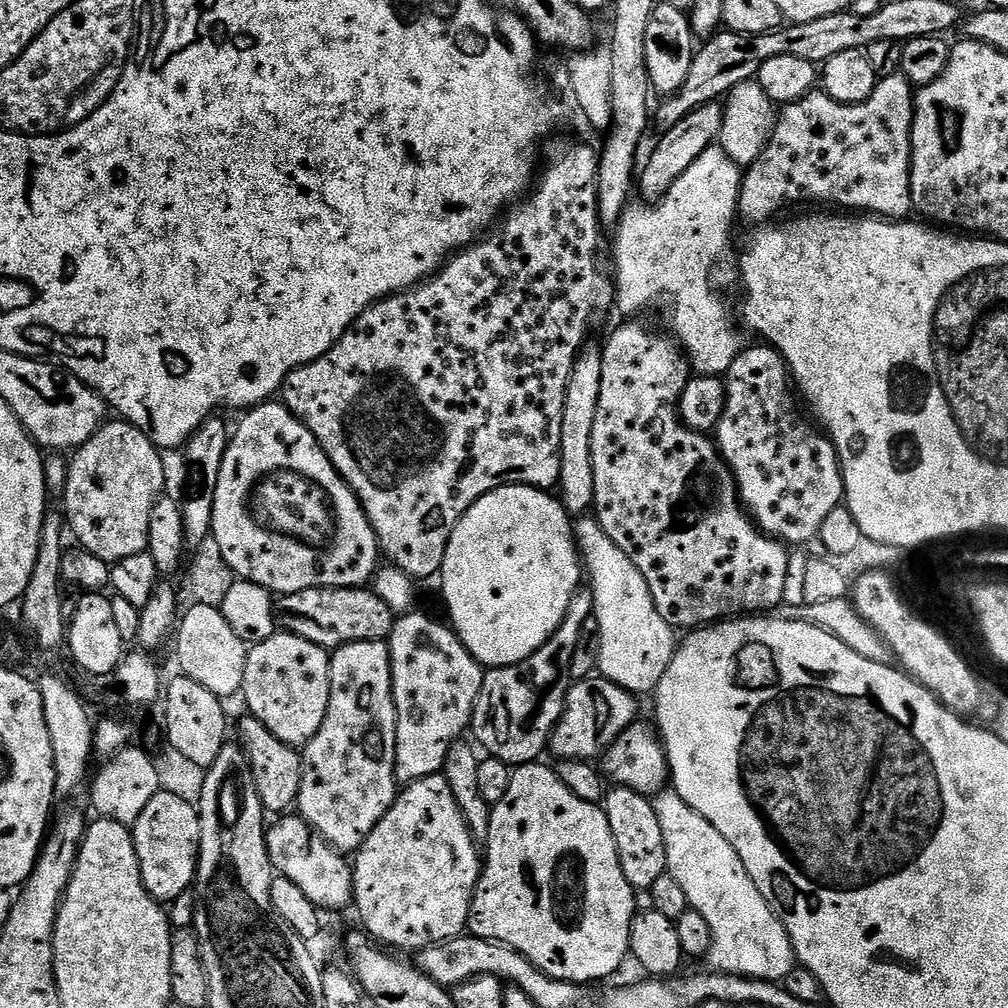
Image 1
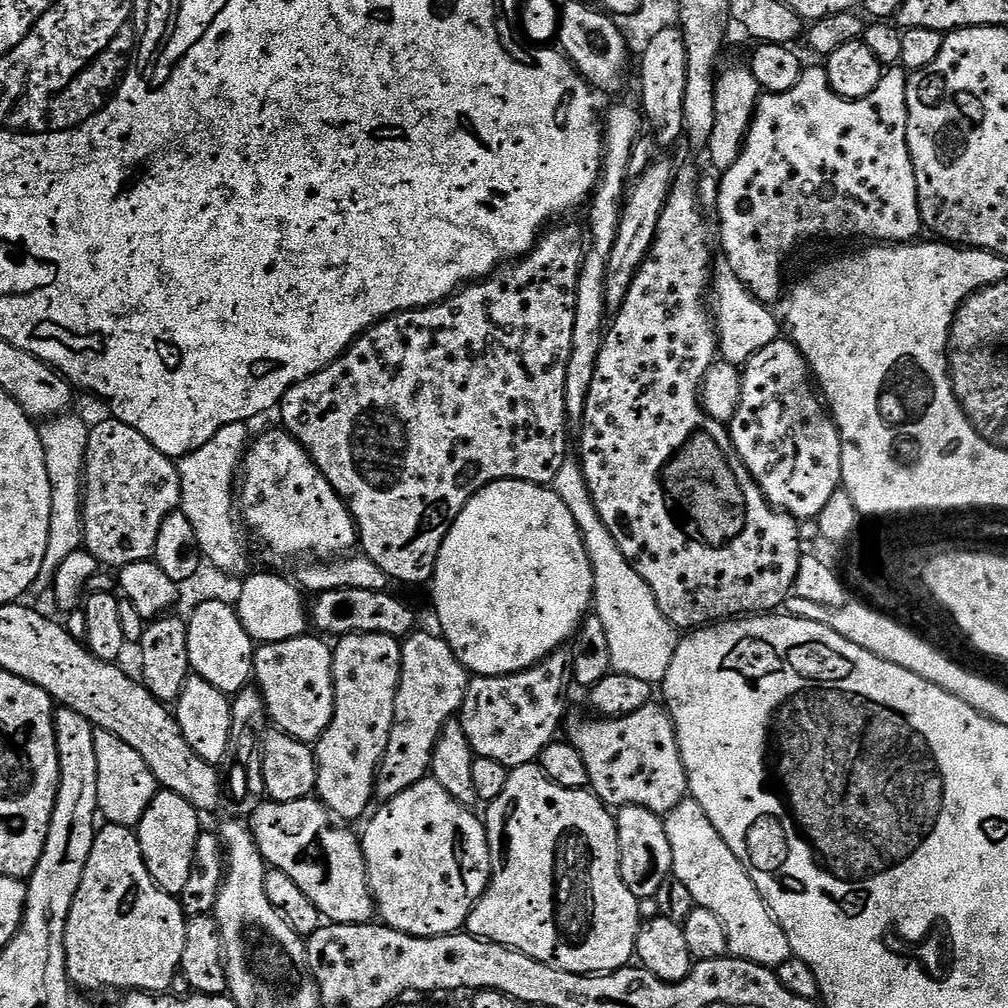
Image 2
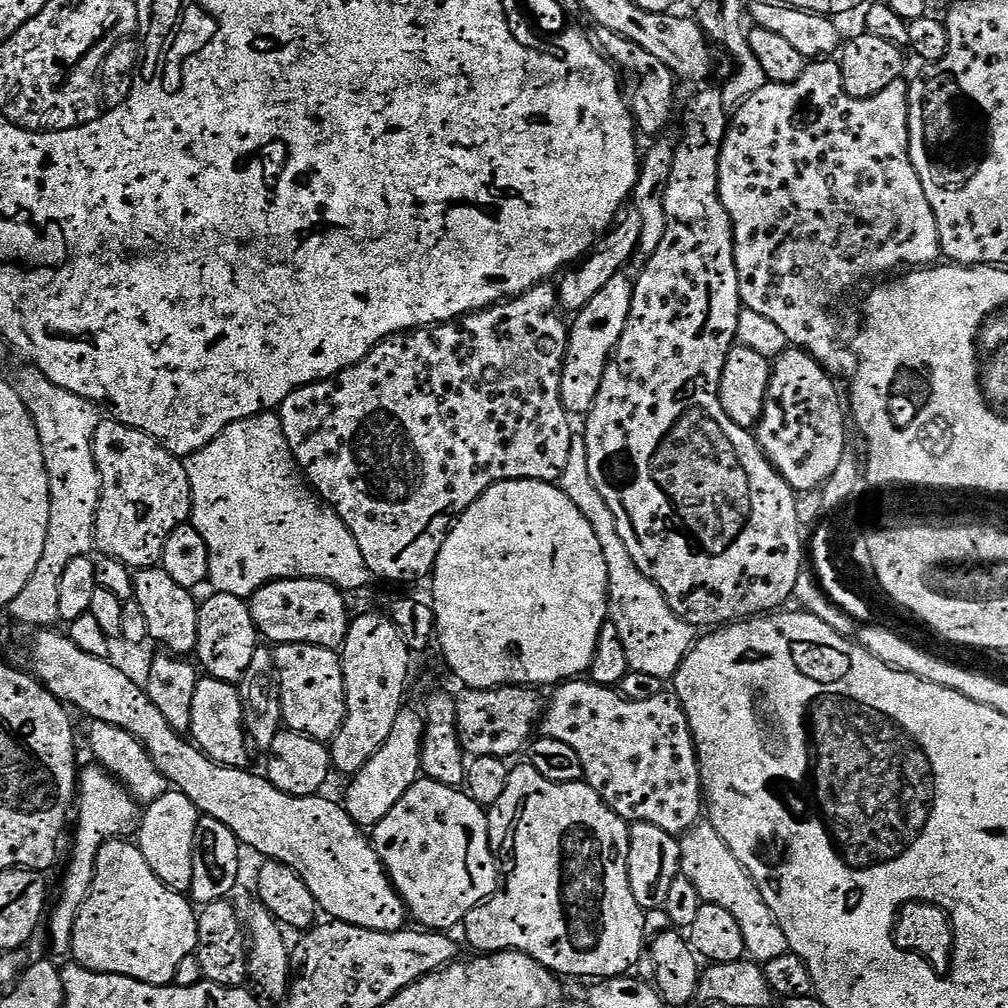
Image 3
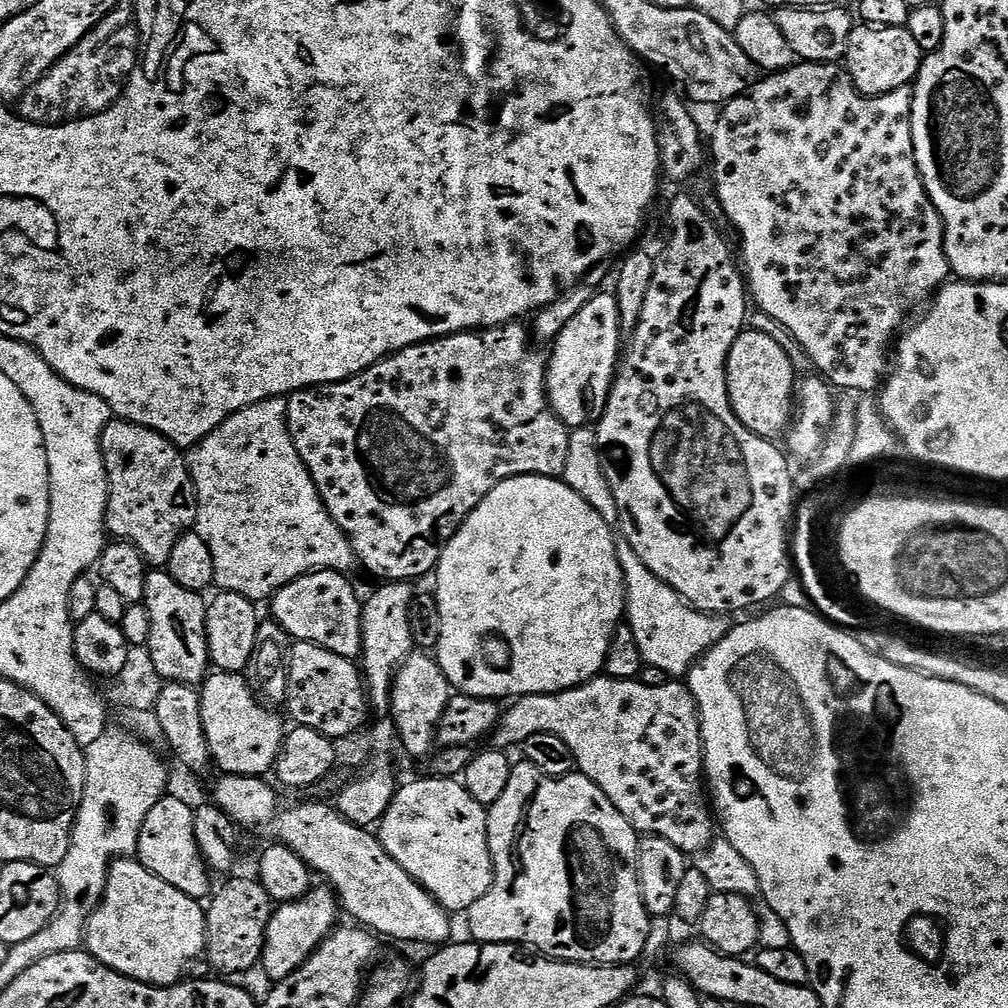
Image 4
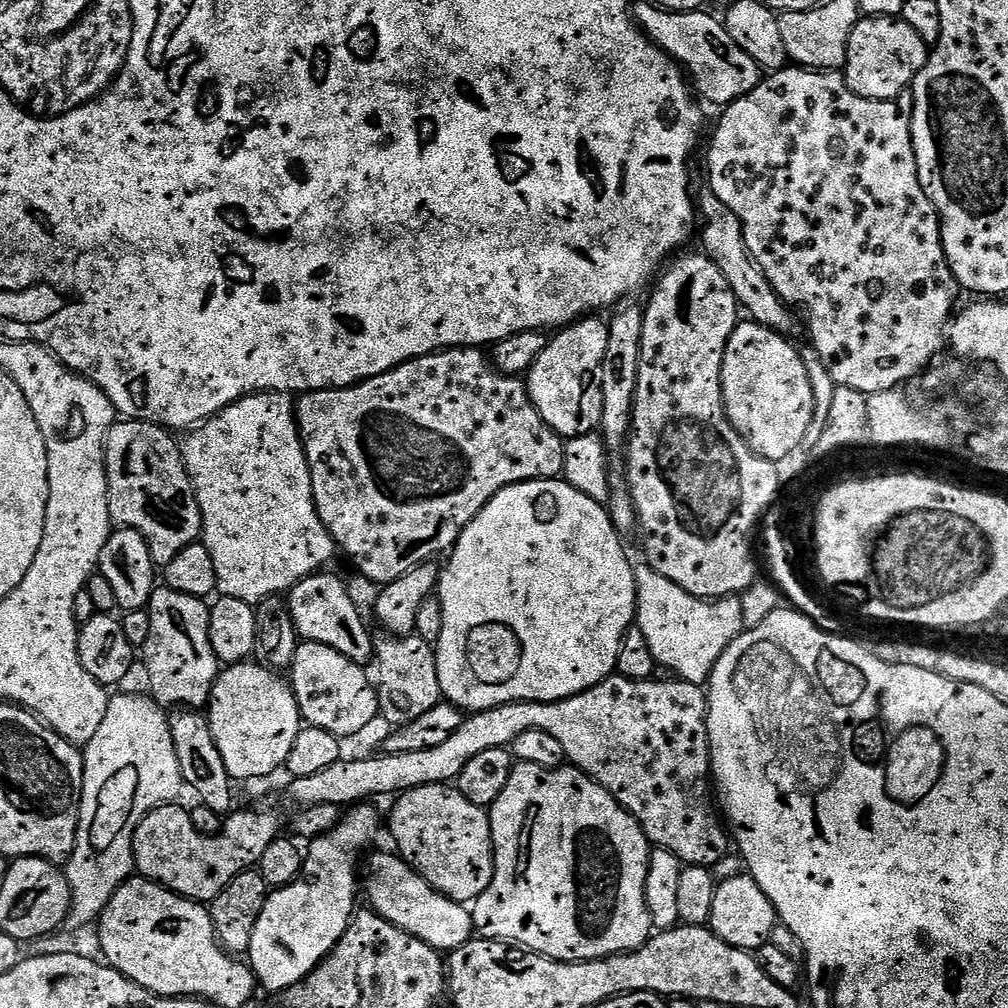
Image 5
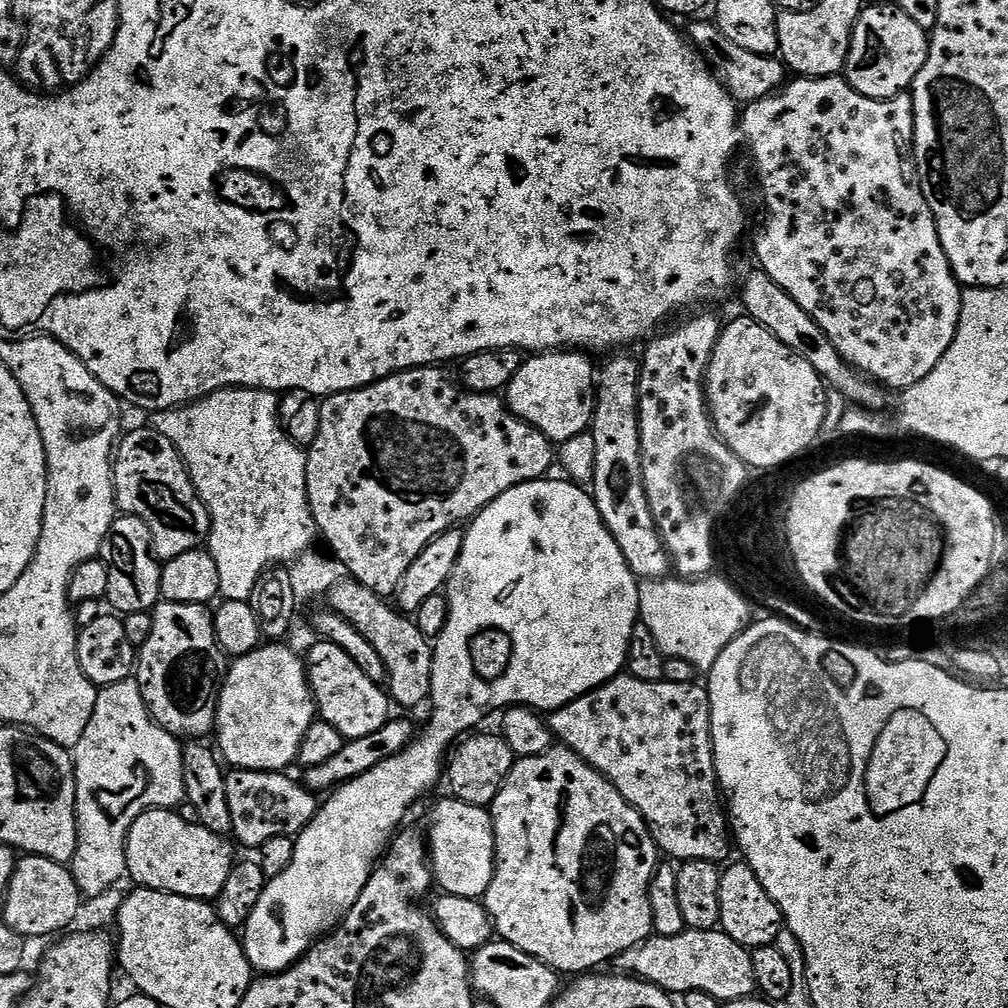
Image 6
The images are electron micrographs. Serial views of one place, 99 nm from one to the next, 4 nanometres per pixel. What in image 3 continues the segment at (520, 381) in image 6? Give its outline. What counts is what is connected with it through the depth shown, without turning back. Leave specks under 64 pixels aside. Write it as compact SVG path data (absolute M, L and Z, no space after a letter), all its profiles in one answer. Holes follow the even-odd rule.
M627 271L614 274L604 288L581 309L569 327L567 354L564 356L563 377L560 379L560 397L569 415L584 416L592 408L604 377L608 359L621 340L628 321L633 298L633 279Z

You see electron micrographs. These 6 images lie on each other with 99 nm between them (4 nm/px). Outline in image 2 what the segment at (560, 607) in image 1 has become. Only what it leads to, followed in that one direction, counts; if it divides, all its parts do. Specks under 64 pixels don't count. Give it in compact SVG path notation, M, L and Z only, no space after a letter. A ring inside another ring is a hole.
M499 480L493 484L487 484L481 492L474 494L470 502L458 514L454 526L446 534L442 542L442 550L438 554L436 573L430 581L432 588L432 604L436 607L436 620L440 623L439 635L454 650L458 662L467 668L473 677L477 676L510 676L513 672L525 672L527 668L533 668L535 664L545 660L553 652L559 652L565 647L568 639L580 631L585 616L589 615L594 604L594 570L592 569L592 557L588 555L582 534L574 522L574 514L558 498L558 494L551 487L543 484L531 484L525 480Z

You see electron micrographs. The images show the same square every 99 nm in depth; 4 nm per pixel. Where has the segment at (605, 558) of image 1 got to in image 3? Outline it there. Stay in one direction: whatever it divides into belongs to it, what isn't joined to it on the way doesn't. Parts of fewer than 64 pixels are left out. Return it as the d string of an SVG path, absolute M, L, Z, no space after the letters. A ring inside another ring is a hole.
M573 435L570 442L570 458L566 461L566 470L560 475L559 487L564 489L566 498L582 510L582 514L594 526L594 534L598 534L598 542L602 542L602 554L606 554L606 570L608 571L608 618L610 623L618 626L618 634L622 637L622 646L626 646L626 658L631 671L642 674L654 674L654 678L667 681L675 677L680 663L688 657L688 651L698 639L696 625L678 618L674 610L666 602L662 590L630 558L630 550L626 550L626 542L618 534L618 522L614 522L614 514L610 514L610 506L606 506L606 498L598 494L598 486L594 486L594 478L590 478L590 458L586 458L586 442L583 435Z

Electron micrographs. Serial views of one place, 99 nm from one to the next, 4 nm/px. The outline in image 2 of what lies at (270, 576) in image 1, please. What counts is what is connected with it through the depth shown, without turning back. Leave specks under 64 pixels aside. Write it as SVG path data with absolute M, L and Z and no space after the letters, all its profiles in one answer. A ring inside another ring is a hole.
M264 432L251 441L244 457L242 475L238 480L238 512L243 527L253 541L257 540L276 560L304 558L336 558L348 554L358 544L356 521L348 513L345 504L334 486L318 470L310 454L288 432Z

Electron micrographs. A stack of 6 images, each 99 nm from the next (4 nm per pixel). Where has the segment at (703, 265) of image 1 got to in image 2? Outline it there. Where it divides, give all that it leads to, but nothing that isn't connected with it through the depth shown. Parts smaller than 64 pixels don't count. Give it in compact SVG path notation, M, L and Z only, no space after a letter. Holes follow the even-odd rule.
M724 270L721 276L719 273L715 277L710 308L716 322L719 355L729 364L743 366L748 363L749 358L758 354L758 350L781 339L782 324L777 313L775 316L773 309L763 304L731 270Z

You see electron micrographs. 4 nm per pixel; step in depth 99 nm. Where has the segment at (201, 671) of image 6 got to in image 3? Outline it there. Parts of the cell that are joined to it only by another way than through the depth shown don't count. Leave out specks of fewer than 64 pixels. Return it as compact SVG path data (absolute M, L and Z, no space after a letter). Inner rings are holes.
M162 566L142 568L135 573L136 595L138 606L142 606L142 614L146 614L146 626L149 637L153 641L165 644L167 651L173 656L188 658L195 653L198 642L198 618L200 610L198 600L187 588L178 586L170 574Z

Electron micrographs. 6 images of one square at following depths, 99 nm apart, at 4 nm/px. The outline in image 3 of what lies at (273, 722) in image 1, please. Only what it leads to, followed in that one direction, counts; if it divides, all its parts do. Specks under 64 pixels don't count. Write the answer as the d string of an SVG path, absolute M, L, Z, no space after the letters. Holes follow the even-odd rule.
M281 644L275 649L276 676L280 680L283 727L315 740L331 741L348 717L346 686L339 655L313 644Z

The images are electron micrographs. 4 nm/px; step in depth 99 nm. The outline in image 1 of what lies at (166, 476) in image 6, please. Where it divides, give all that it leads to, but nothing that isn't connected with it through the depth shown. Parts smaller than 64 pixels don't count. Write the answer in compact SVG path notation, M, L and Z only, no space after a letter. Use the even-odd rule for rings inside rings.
M112 418L101 424L100 429L84 445L75 449L71 456L72 460L67 461L68 483L64 485L62 499L68 507L66 524L71 535L72 532L76 535L75 543L90 554L97 555L109 566L122 558L134 558L134 554L147 552L150 514L154 514L154 506L165 495L161 449L141 428L136 428L123 418Z

